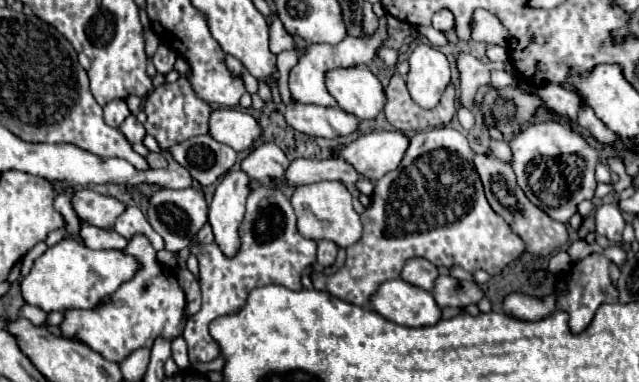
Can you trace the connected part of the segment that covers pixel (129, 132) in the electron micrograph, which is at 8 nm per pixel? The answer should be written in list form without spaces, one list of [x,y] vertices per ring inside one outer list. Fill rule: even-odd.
[[[128,115],[128,117],[122,121],[122,125],[120,125],[118,129],[124,133],[124,137],[126,137],[130,143],[140,143],[142,137],[146,135],[142,123],[140,123],[134,115]]]

